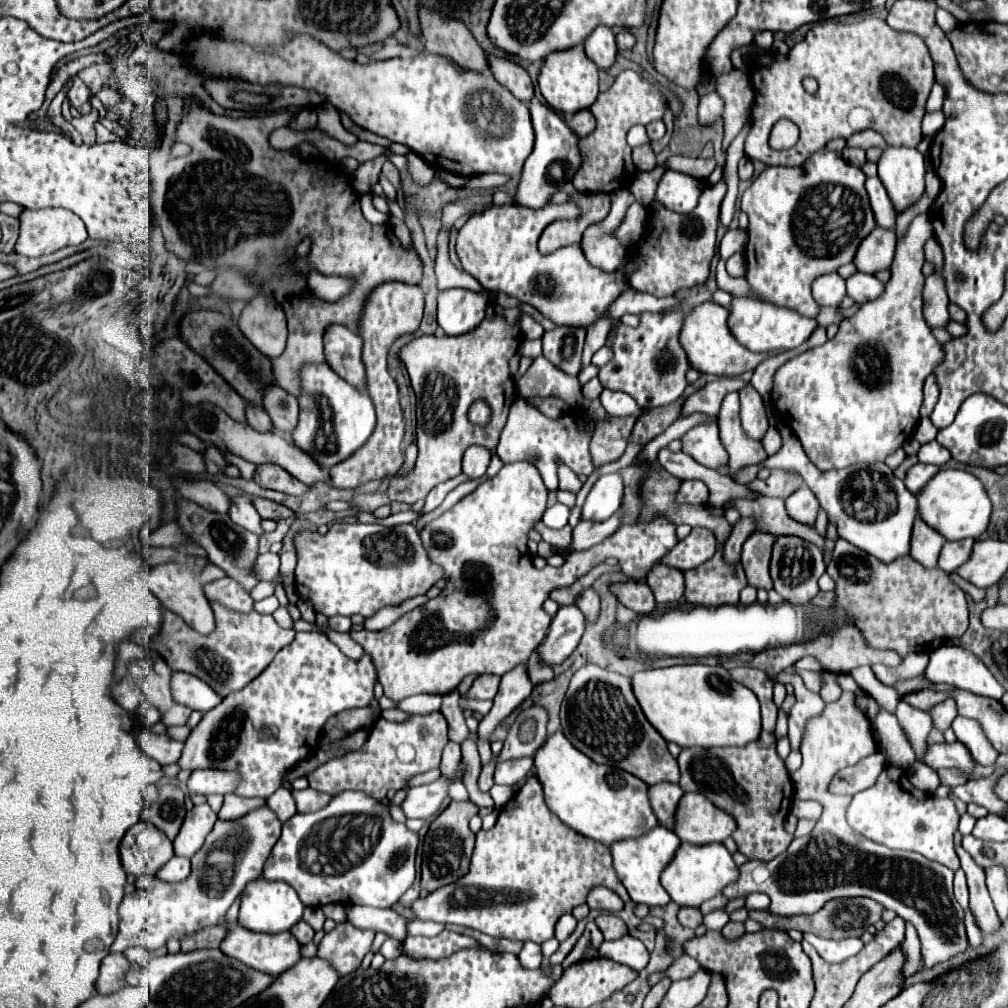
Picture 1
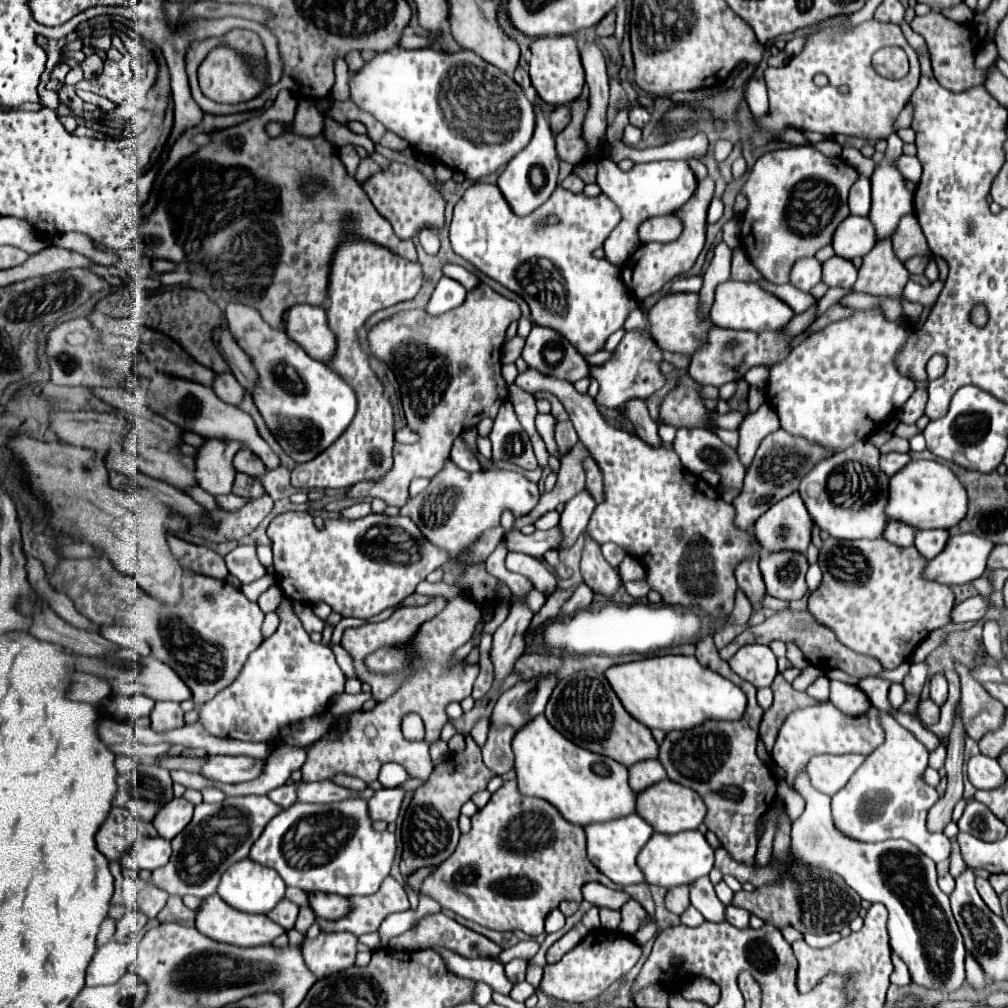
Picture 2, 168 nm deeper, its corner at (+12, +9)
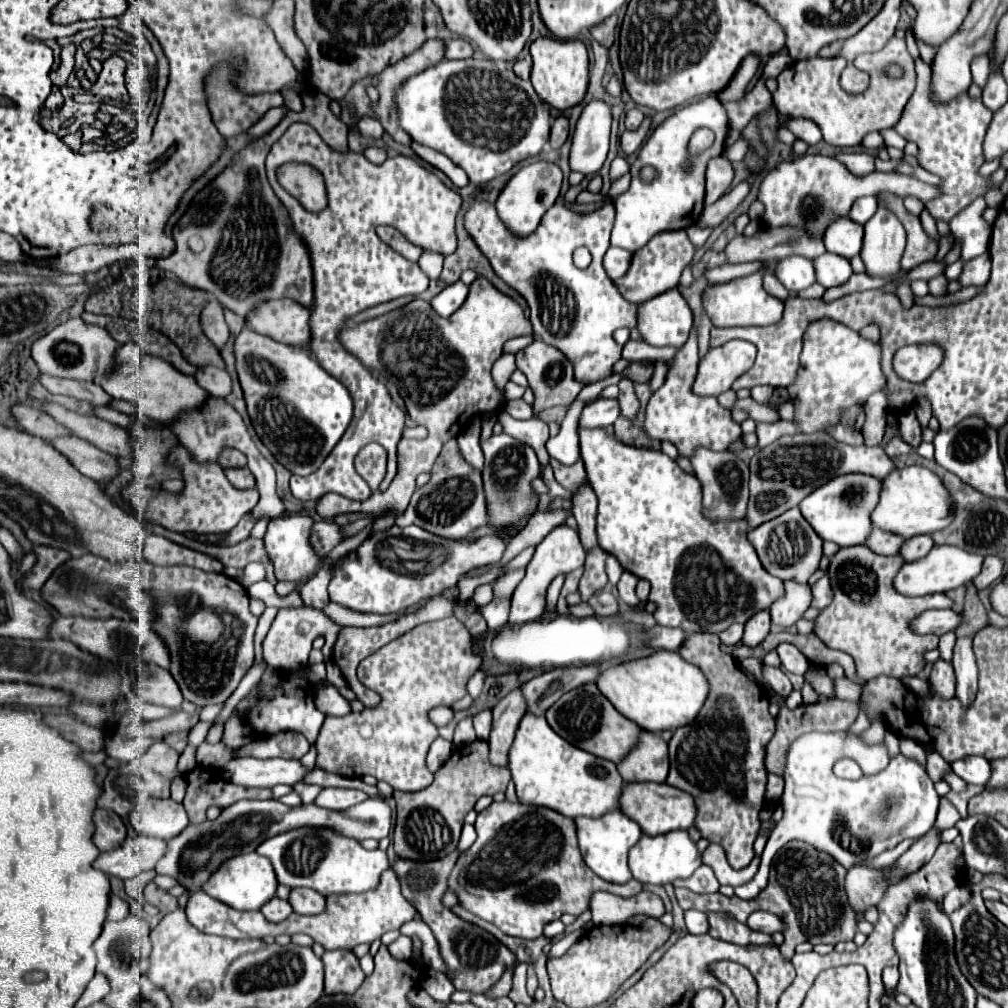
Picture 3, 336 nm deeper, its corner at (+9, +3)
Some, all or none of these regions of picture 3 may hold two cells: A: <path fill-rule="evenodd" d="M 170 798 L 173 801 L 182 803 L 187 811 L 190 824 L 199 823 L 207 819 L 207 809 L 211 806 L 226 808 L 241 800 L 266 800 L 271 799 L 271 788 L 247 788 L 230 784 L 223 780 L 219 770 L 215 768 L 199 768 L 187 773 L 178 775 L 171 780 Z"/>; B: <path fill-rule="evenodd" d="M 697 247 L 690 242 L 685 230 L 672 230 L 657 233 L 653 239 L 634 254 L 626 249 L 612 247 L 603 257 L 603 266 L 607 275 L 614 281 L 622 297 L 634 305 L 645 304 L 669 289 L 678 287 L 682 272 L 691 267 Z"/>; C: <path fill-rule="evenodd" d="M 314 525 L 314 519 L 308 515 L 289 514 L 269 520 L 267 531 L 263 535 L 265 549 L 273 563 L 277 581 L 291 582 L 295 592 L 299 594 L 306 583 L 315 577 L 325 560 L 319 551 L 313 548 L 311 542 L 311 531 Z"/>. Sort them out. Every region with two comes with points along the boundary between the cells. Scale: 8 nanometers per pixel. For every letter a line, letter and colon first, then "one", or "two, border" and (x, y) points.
A: two, border (186, 775), (185, 795), (181, 802)
B: two, border (632, 254), (629, 267), (615, 281)
C: one

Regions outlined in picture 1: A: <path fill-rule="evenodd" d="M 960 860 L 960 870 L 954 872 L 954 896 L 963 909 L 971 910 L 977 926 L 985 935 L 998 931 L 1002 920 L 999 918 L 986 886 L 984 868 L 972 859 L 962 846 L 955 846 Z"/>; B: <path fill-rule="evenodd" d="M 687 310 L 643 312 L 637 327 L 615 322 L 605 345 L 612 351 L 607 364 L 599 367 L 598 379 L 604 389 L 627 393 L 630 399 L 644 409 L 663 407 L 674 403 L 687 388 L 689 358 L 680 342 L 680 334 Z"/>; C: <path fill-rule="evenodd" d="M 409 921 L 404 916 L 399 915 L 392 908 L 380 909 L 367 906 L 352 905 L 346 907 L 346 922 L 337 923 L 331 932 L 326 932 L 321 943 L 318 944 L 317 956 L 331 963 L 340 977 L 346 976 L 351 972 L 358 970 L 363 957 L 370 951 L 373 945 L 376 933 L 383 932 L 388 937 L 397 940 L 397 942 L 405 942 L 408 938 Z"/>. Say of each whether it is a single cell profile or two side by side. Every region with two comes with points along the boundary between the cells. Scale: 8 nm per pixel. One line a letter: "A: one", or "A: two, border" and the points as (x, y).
A: two, border (960, 869), (963, 871), (967, 885), (968, 908)
B: one
C: two, border (346, 921), (350, 921), (357, 927), (371, 929), (375, 933)

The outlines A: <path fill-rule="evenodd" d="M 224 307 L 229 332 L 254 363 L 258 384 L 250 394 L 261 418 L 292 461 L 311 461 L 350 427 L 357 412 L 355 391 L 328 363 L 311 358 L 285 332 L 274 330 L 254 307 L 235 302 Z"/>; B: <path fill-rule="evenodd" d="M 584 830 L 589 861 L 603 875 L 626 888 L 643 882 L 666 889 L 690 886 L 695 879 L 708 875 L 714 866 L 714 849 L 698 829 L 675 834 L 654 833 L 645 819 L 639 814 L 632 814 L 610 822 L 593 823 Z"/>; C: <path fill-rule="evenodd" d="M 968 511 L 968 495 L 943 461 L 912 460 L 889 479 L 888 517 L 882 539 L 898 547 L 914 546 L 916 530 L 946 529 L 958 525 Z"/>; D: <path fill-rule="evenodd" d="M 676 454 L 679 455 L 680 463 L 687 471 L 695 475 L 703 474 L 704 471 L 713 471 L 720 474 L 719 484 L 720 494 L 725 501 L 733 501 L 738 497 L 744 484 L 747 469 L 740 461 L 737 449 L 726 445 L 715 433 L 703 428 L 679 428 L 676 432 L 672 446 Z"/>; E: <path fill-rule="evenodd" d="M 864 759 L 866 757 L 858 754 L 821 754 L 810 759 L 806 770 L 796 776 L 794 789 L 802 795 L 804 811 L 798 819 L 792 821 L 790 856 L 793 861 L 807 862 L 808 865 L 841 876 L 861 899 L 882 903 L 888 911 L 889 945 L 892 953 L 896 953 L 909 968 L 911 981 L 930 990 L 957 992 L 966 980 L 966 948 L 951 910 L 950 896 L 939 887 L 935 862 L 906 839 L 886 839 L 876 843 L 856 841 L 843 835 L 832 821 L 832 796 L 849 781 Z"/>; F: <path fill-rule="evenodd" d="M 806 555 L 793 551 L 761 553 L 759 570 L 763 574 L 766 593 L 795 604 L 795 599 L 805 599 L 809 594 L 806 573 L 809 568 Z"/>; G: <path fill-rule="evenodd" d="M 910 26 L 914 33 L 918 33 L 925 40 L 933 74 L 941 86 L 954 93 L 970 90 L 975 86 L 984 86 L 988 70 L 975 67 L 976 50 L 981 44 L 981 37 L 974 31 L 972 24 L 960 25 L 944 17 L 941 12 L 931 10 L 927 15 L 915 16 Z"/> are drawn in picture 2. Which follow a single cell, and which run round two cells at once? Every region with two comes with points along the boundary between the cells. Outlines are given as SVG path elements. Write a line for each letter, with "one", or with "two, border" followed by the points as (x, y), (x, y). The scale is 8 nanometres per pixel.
A: one
B: two, border (653, 831), (635, 859), (645, 881)
C: two, border (888, 520), (900, 520), (909, 524), (915, 530)
D: one
E: two, border (804, 771), (808, 774), (809, 782), (815, 788), (831, 796)
F: one
G: one

